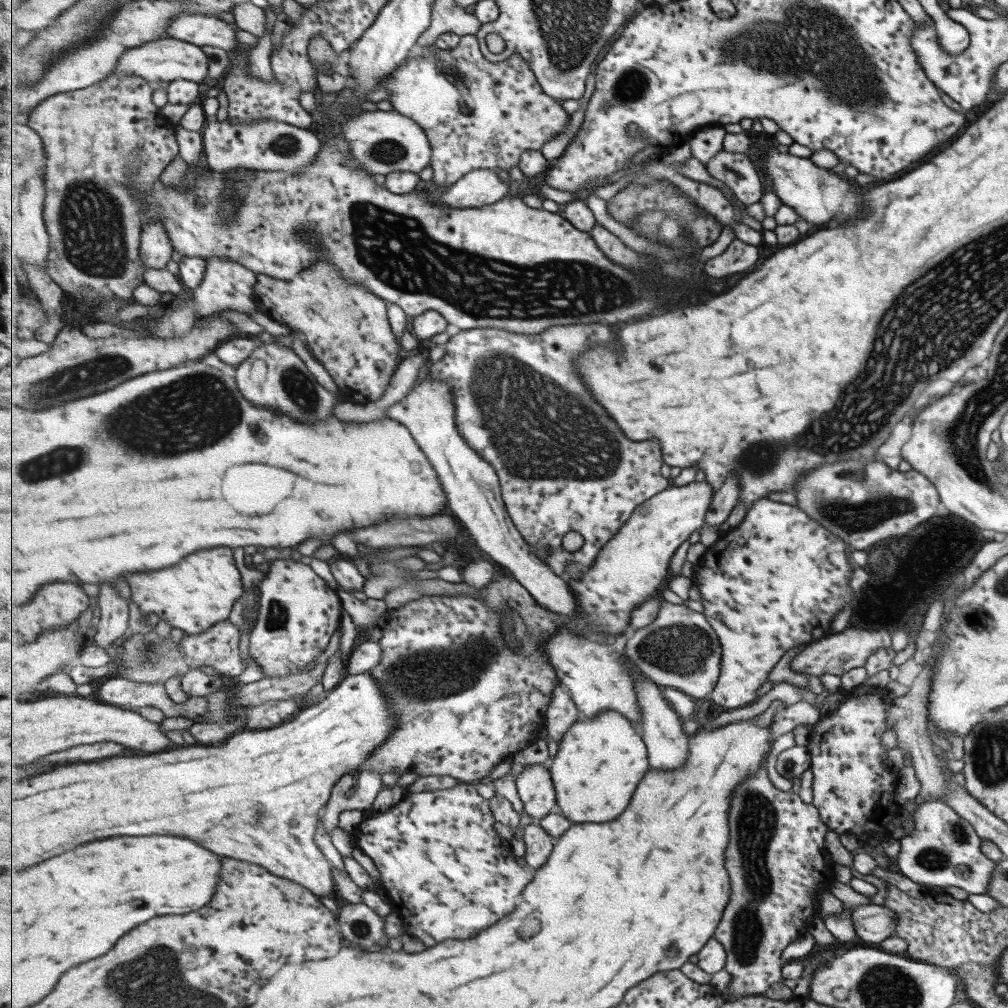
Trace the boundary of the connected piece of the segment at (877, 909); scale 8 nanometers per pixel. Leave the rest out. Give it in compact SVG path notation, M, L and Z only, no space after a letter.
M859 904L849 914L856 936L867 945L893 937L897 923L895 912L883 905Z

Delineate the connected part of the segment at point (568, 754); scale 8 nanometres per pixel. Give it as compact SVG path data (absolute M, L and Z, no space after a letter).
M605 709L595 718L582 716L567 729L549 768L556 788L558 811L575 824L611 822L627 810L643 774L647 774L649 768L652 764L649 764L648 746L640 728L631 719L611 709Z

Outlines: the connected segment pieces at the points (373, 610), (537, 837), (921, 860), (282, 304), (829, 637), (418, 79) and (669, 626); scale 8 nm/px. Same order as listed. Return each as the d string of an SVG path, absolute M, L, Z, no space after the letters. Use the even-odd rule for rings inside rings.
M345 589L339 590L341 598L344 598L345 610L351 616L359 638L367 640L367 632L377 626L379 616L389 612L386 600L367 598L366 601L357 600L355 596Z
M536 822L524 828L522 838L526 843L525 861L534 870L540 869L549 861L557 839L554 839Z
M939 800L921 802L912 818L915 828L908 836L900 837L893 869L921 886L934 885L961 896L984 894L996 861L983 857L979 851L981 840L971 825Z
M329 258L315 262L309 270L303 270L288 281L271 278L267 274L258 274L257 278L254 286L256 304L263 314L306 336L308 350L332 377L343 400L366 405L385 394L403 359L399 356L402 347L387 318L388 304L384 298L369 290L369 287L344 279L338 266Z
M850 627L843 629L840 633L827 634L819 640L808 643L800 652L789 658L788 665L793 672L802 673L803 675L832 674L833 676L841 676L850 668L863 667L865 659L877 648L887 647L891 647L891 639L887 631Z
M468 34L461 37L460 43L451 50L437 47L431 49L426 58L422 54L409 57L395 73L386 76L382 86L390 92L388 101L393 109L408 116L424 127L432 142L433 181L439 186L453 186L466 174L474 170L511 170L520 166L522 154L528 150L539 150L548 142L560 136L572 121L563 103L555 100L544 91L532 66L515 53L507 60L491 62L480 49L478 35ZM450 71L455 71L459 80L451 78Z
M663 601L652 625L645 629L631 629L627 634L627 658L653 682L675 688L690 697L711 696L720 681L722 646L704 612L695 612L682 604Z

